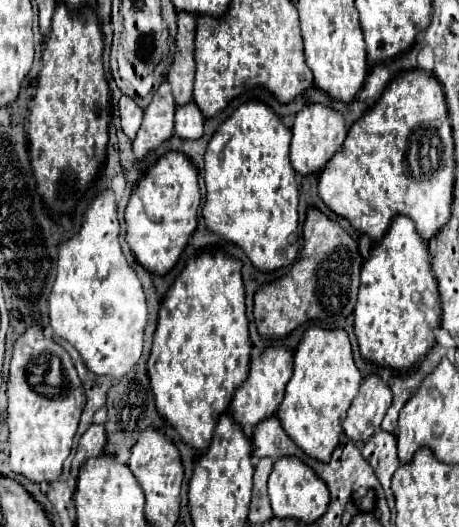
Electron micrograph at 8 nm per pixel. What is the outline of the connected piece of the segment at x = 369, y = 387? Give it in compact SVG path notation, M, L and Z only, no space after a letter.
M379 374L367 376L343 422L345 436L353 442L369 440L379 430L385 410L391 406L391 398L391 390Z

